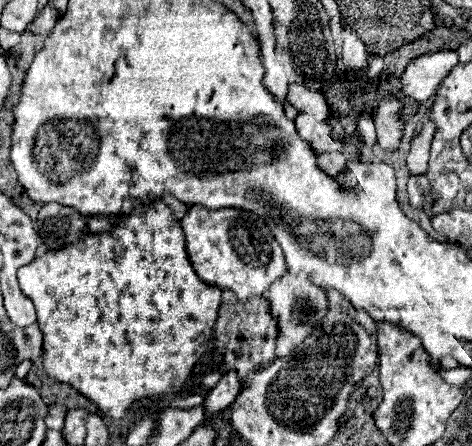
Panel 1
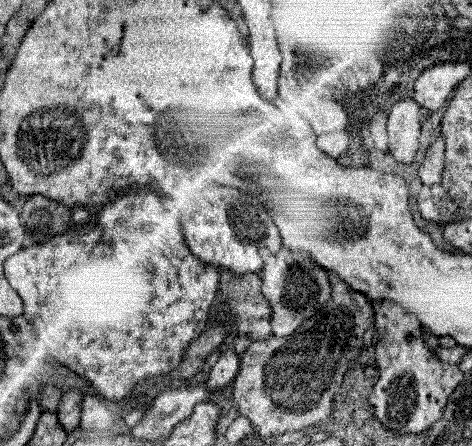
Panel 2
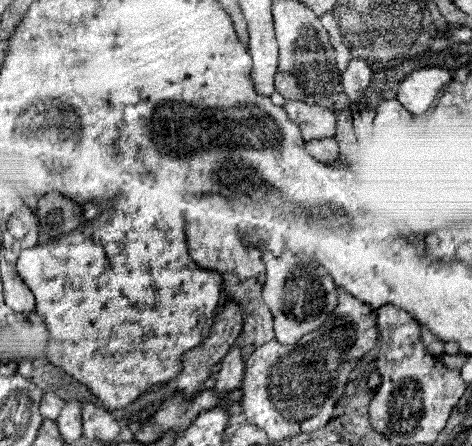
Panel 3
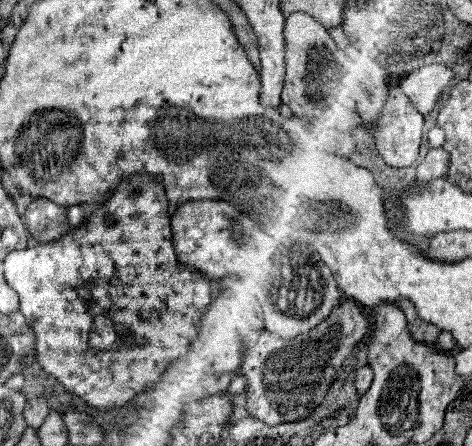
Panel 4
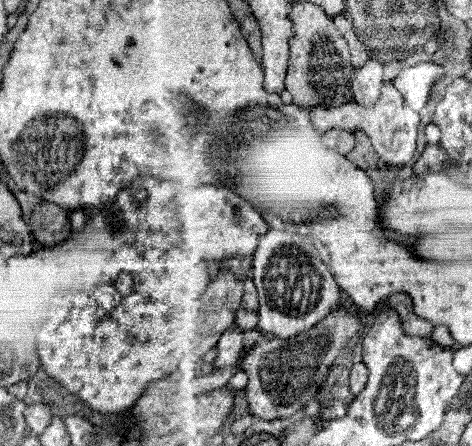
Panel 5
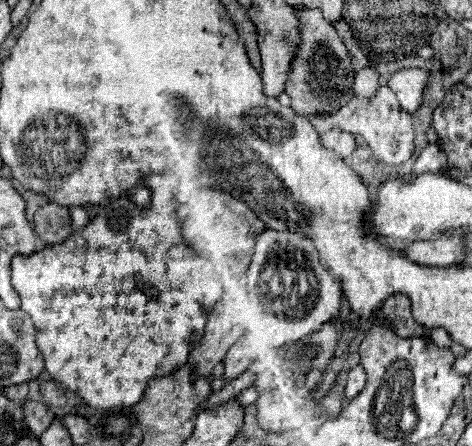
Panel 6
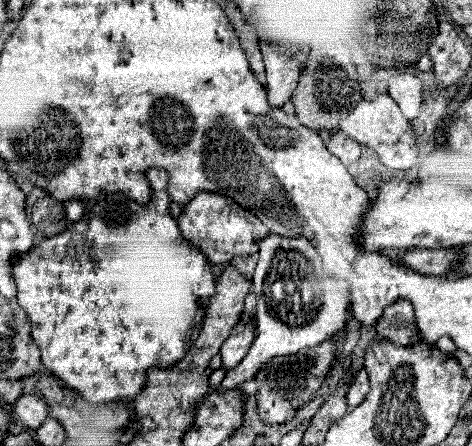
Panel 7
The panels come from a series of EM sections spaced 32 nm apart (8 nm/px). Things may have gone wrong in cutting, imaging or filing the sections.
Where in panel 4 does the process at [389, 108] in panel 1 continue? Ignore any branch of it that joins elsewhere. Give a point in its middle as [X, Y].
[401, 126]

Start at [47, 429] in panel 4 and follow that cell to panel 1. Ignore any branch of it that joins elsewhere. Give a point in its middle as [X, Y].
[75, 431]

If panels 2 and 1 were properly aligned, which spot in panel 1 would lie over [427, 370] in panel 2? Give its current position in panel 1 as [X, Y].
[430, 391]

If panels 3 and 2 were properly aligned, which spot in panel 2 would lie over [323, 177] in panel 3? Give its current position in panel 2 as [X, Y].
[337, 173]

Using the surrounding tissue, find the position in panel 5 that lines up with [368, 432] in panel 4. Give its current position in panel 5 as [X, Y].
[364, 429]

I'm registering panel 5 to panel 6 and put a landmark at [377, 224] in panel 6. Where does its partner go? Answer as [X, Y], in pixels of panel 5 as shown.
[380, 222]

